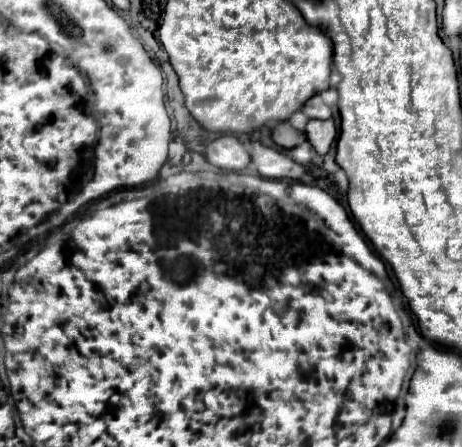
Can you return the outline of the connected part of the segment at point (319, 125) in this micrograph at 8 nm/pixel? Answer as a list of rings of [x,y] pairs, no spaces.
[[[309,120],[305,132],[307,132],[307,140],[319,154],[327,154],[337,136],[337,128],[333,120]]]

